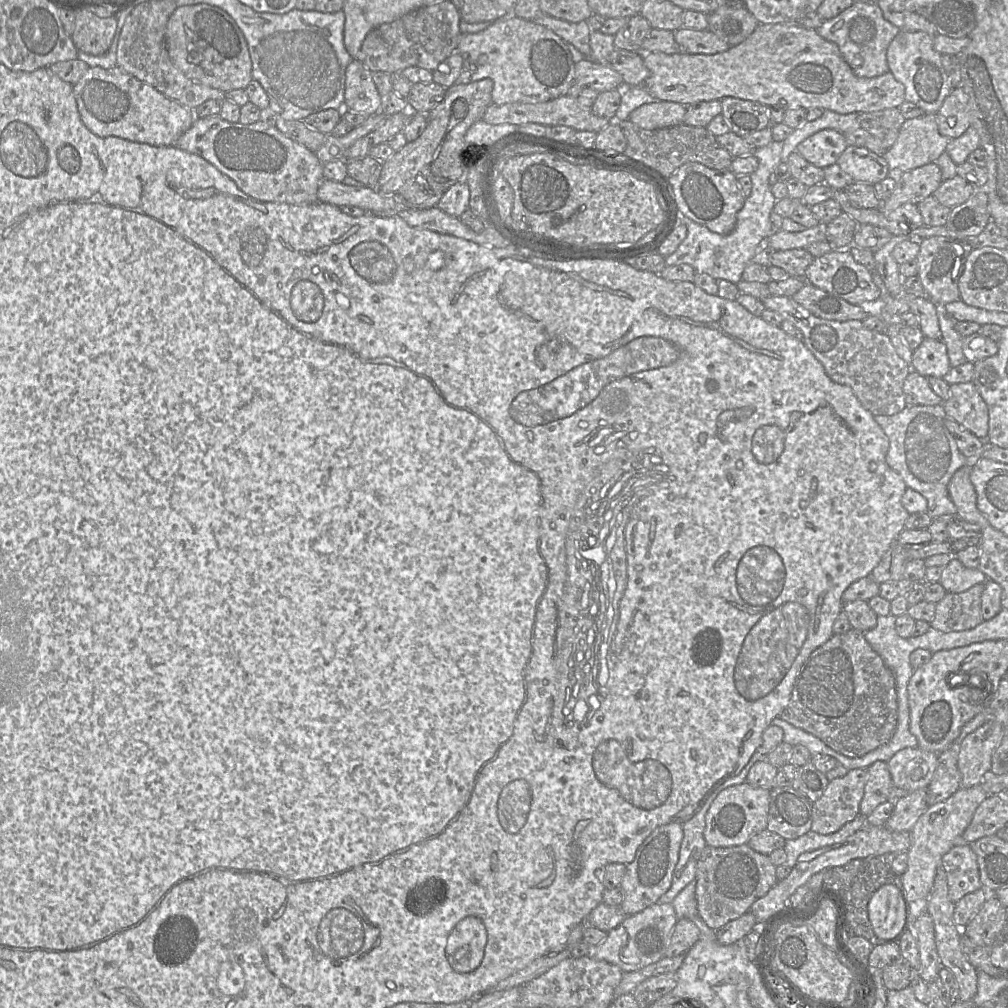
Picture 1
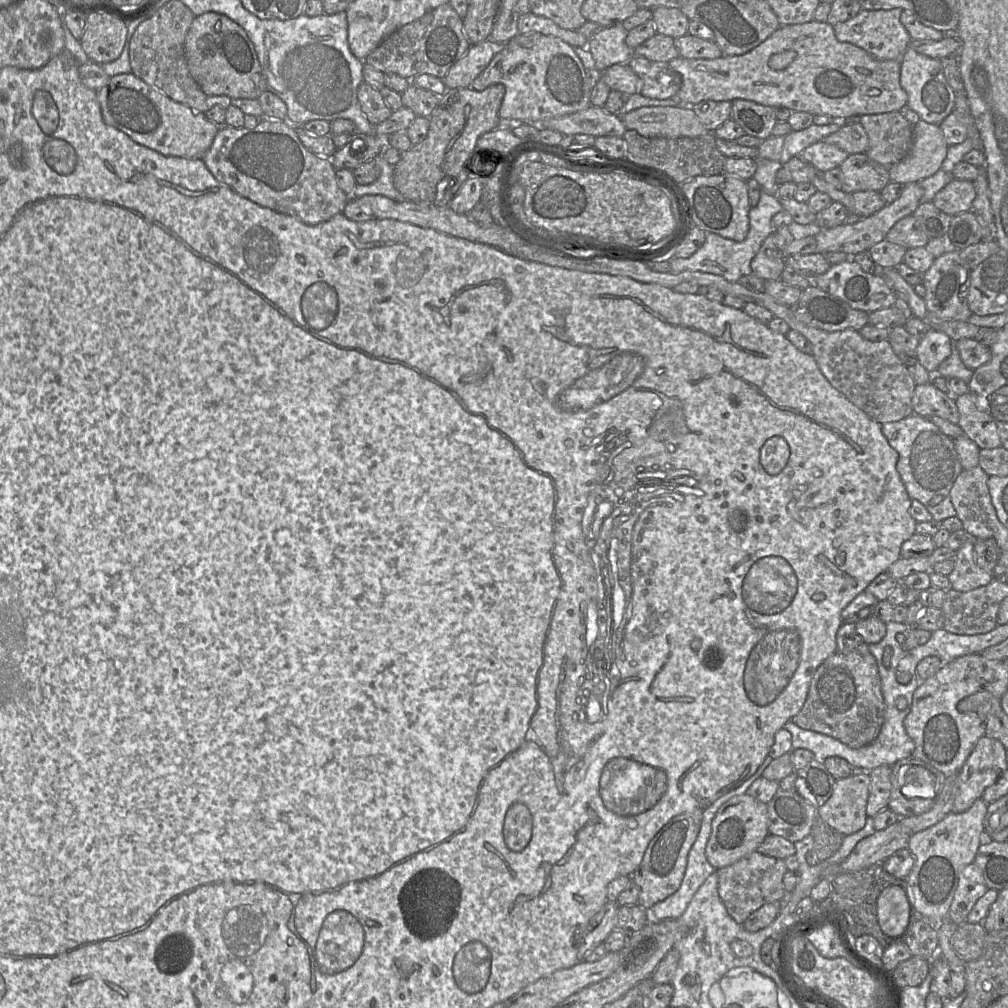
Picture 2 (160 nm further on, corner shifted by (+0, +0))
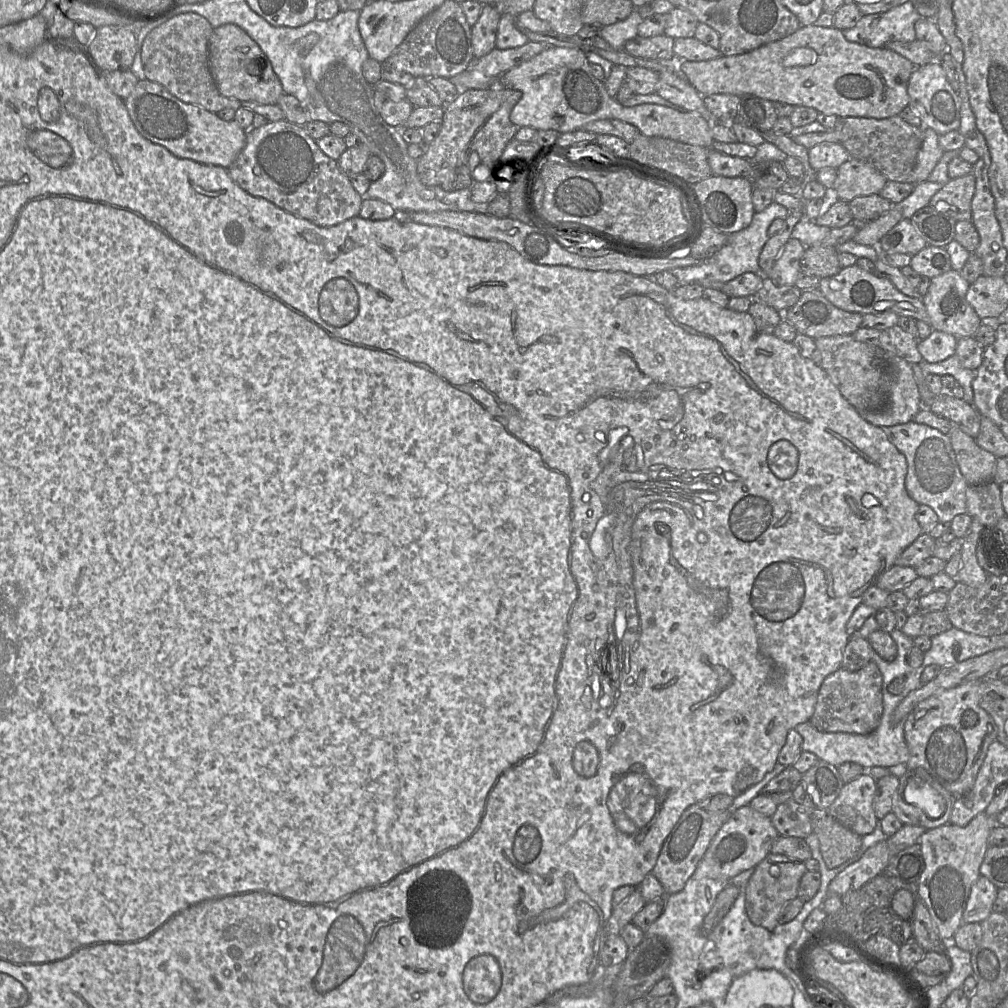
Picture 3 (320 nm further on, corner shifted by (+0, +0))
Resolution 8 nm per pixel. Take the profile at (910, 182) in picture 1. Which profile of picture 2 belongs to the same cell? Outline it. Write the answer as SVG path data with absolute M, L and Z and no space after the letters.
M909 183L904 185L903 191L898 199L890 204L886 204L876 213L860 218L859 221L853 224L843 223L839 226L821 229L815 236L817 243L817 253L826 253L829 251L843 252L848 256L854 256L860 252L868 251L873 245L885 239L889 230L902 218L912 215L920 205L920 198L923 190L918 183Z

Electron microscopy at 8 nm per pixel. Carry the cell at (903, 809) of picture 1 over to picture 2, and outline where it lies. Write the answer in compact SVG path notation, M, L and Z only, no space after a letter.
M899 821L883 830L876 830L857 843L850 855L840 864L840 873L861 870L874 864L882 864L887 857L897 850L908 847L910 835L902 828Z

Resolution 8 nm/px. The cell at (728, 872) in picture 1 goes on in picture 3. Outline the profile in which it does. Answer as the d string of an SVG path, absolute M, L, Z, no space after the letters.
M769 853L753 869L752 875L744 886L745 911L749 920L756 926L773 931L779 924L779 915L785 904L797 898L800 880L807 871L803 862Z

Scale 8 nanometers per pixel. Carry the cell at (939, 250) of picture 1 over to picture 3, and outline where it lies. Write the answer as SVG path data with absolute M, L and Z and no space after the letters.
M950 270L930 280L928 291L923 296L923 303L930 317L930 326L957 338L974 338L982 320L973 307L967 302L966 294L970 284L959 271Z

